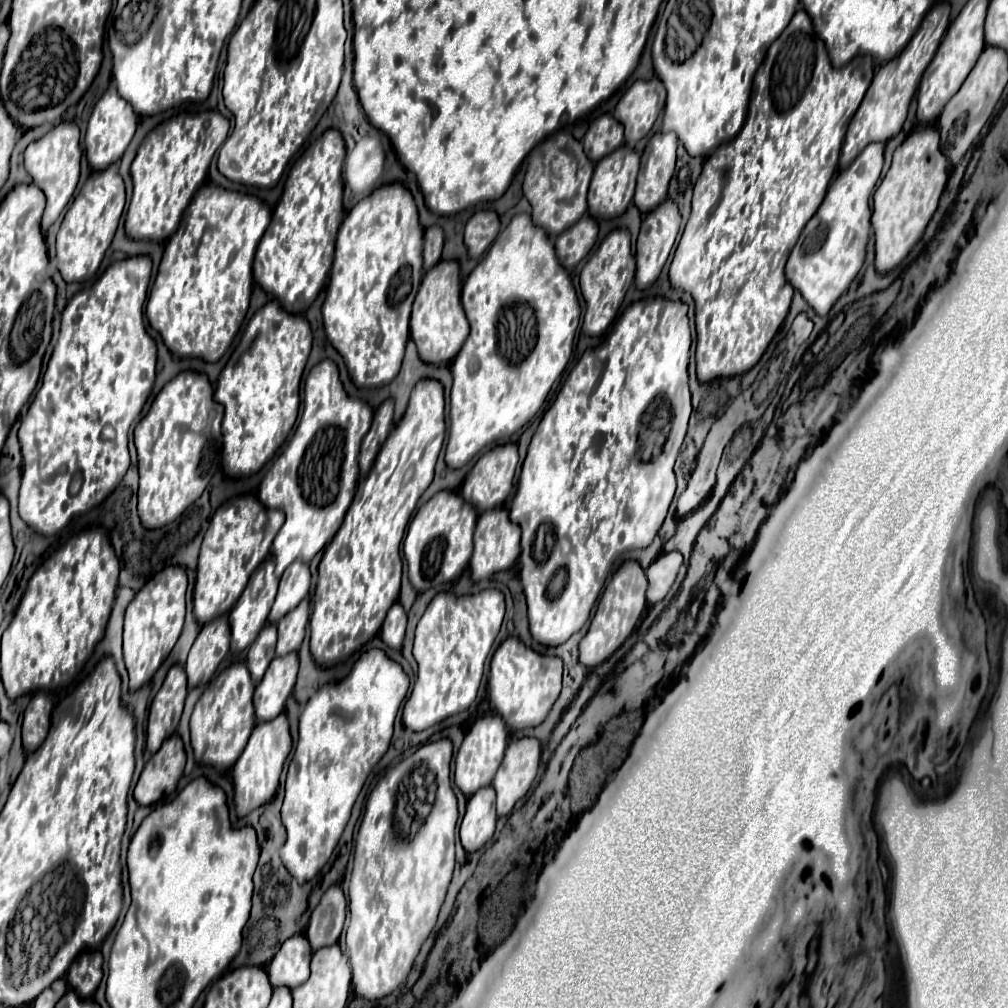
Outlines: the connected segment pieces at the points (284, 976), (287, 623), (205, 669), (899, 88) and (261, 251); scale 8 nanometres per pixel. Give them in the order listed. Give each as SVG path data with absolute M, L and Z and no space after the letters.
M293 935L289 937L273 957L273 961L267 965L267 973L273 987L297 987L299 983L305 983L309 977L309 961L311 961L311 945L305 939L305 935Z
M305 597L295 609L291 609L285 617L277 621L277 655L287 655L291 651L299 651L301 641L305 637L305 625L309 621L309 597Z
M221 615L203 625L185 663L191 687L207 683L213 677L217 665L229 651L229 633L231 627L227 615Z
M939 1L931 7L929 17L923 19L921 27L917 29L913 39L907 43L907 47L875 73L857 113L853 115L853 125L849 123L849 129L847 129L847 135L843 141L843 149L841 149L841 159L839 159L841 169L847 167L851 163L851 159L855 159L855 155L859 155L859 151L863 151L863 147L867 143L873 143L873 141L885 143L887 139L891 139L893 135L897 135L901 131L903 121L907 117L911 97L919 85L919 79L921 79L927 63L933 59L933 55L937 51L947 25L949 25L949 3Z
M327 129L309 149L305 149L287 175L273 219L255 251L255 281L289 313L305 313L329 275L337 229L345 215L341 203L343 159L345 143L337 129Z

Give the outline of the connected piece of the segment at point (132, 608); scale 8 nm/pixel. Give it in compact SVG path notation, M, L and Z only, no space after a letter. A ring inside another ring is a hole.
M171 565L157 573L155 577L151 577L127 605L123 625L123 655L129 671L131 691L145 685L173 649L185 619L185 591L187 591L185 569L179 565Z

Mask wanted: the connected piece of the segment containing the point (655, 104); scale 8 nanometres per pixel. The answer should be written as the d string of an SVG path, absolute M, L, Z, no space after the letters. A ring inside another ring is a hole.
M653 77L651 81L637 79L621 95L613 115L625 127L627 145L635 145L635 141L649 133L663 105L665 105L665 87L659 77Z

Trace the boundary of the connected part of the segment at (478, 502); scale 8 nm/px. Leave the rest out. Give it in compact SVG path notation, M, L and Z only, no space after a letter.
M515 443L495 447L481 455L463 481L463 499L479 511L501 507L511 493L517 461Z

